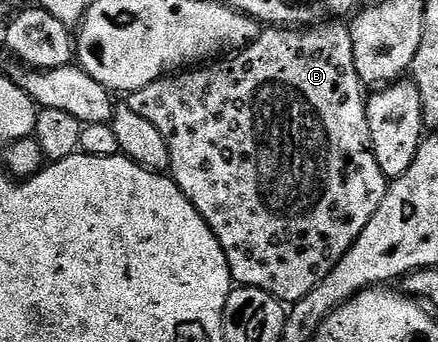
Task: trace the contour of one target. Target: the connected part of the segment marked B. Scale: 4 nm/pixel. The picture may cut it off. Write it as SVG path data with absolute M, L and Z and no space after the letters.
M322 22L312 26L269 26L257 37L254 44L249 44L228 58L217 58L204 66L192 70L181 70L176 74L162 76L161 79L143 86L139 90L128 93L127 103L135 114L147 118L159 134L167 142L169 151L168 175L183 190L183 194L199 210L201 217L211 226L215 238L219 238L219 246L223 246L223 254L227 258L229 274L234 285L243 288L267 290L275 299L282 302L302 300L351 250L355 238L363 234L363 226L371 222L371 214L379 210L379 202L383 202L387 187L387 177L379 170L379 162L375 162L375 154L371 146L371 130L367 126L366 93L359 74L355 70L355 54L351 46L351 34L348 27L341 22Z

